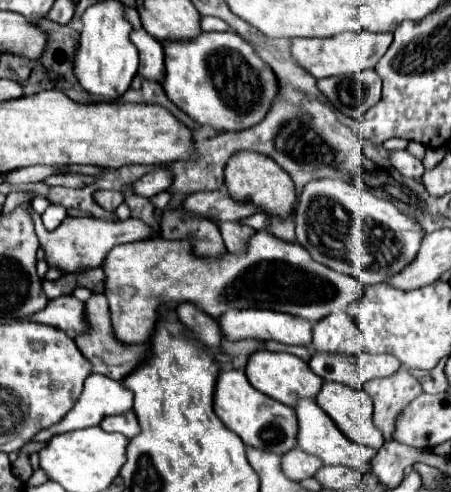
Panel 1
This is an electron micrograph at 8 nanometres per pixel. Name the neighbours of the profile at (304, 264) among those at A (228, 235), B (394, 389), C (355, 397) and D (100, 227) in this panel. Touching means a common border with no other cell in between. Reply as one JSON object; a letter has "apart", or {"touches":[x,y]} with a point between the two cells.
{"A":{"touches":[244,246]},"B":"apart","C":"apart","D":{"touches":[124,243]}}

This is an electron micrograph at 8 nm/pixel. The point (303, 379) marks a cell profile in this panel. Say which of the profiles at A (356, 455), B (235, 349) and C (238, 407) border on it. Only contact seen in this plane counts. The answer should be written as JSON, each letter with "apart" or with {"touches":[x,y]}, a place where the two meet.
{"A":{"touches":[303,399]},"B":{"touches":[250,356]},"C":{"touches":[263,392]}}

